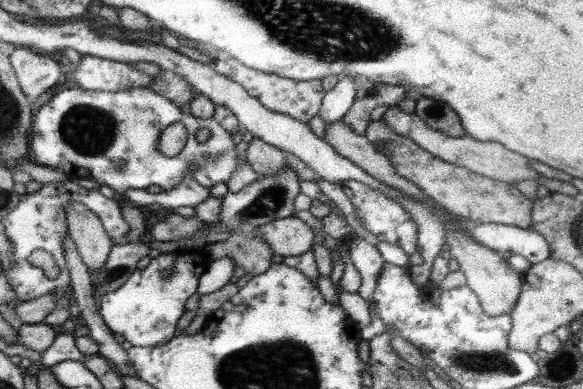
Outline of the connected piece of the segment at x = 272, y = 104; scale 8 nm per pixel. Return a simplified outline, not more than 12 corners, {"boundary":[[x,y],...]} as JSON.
{"boundary":[[218,57],[214,70],[266,108],[309,123],[325,91]]}

